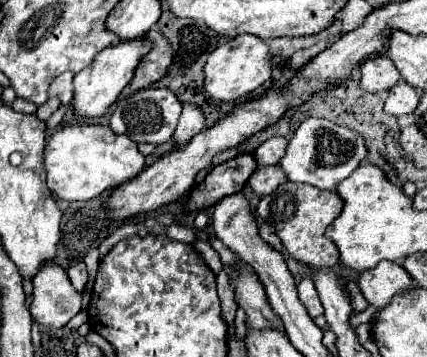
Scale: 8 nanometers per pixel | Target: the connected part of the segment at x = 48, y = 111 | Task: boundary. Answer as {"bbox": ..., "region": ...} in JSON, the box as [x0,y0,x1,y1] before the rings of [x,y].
{"bbox":[35,99,61,121],"region":[[[49,99],[45,105],[39,105],[39,107],[37,107],[37,113],[35,113],[35,115],[37,115],[41,121],[47,121],[47,119],[59,109],[59,105],[61,105],[61,103],[57,103],[55,99]]]}

